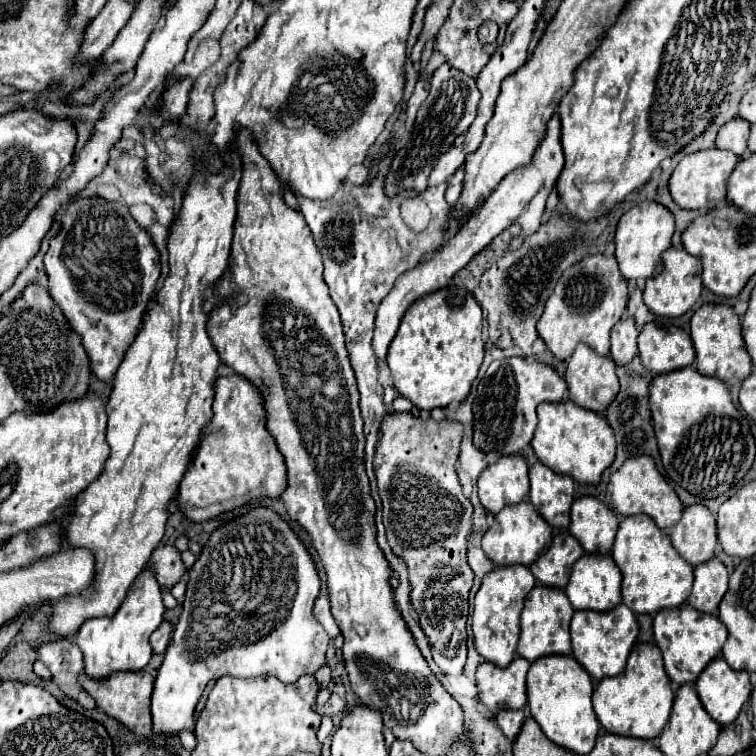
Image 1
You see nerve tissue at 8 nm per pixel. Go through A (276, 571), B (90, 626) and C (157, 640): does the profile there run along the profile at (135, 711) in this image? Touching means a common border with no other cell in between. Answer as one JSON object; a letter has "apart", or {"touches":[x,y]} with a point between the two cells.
{"A":{"touches":[150,709]},"B":{"touches":[110,674]},"C":"apart"}

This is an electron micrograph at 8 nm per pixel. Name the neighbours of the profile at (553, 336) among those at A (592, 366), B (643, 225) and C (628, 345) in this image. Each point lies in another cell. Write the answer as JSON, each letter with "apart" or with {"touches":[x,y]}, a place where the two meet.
{"A":{"touches":[589,348]},"B":{"touches":[619,269]},"C":{"touches":[610,333]}}

